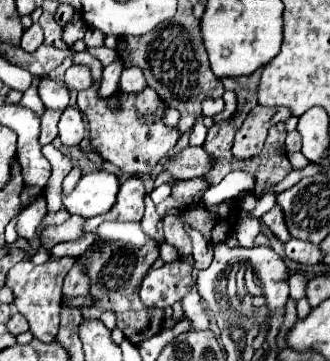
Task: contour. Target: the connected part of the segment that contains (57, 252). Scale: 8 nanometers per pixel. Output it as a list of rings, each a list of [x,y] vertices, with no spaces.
[[[95,232],[83,234],[77,240],[71,242],[61,242],[51,250],[51,258],[63,258],[63,256],[71,256],[71,258],[79,258],[81,254],[85,254],[85,250],[97,240]]]

